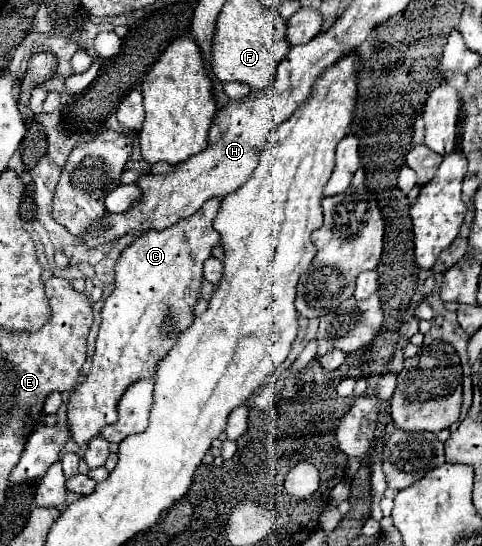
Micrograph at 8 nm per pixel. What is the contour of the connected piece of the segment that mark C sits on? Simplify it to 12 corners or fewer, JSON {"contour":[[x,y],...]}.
{"contour":[[221,199],[121,253],[91,369],[87,445],[193,323]]}

